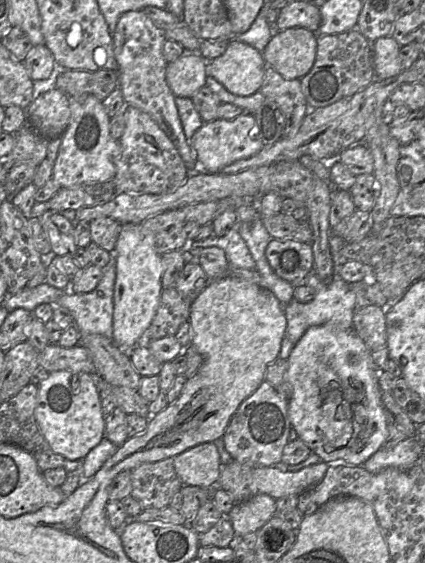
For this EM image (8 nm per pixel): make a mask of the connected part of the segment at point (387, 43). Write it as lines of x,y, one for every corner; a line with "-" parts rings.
391,36
380,37
371,44
375,77
384,80
403,71
401,46

